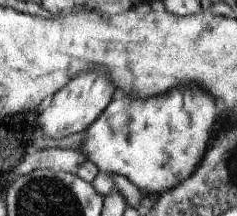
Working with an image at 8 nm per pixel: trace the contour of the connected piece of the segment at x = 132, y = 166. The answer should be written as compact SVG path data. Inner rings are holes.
M197 87L177 89L161 99L147 99L145 103L141 103L141 99L129 99L121 91L113 95L105 110L84 130L85 135L77 151L81 151L98 171L123 176L142 194L156 197L187 179L199 165L209 143L209 131L215 125L215 117L217 110L213 99Z

